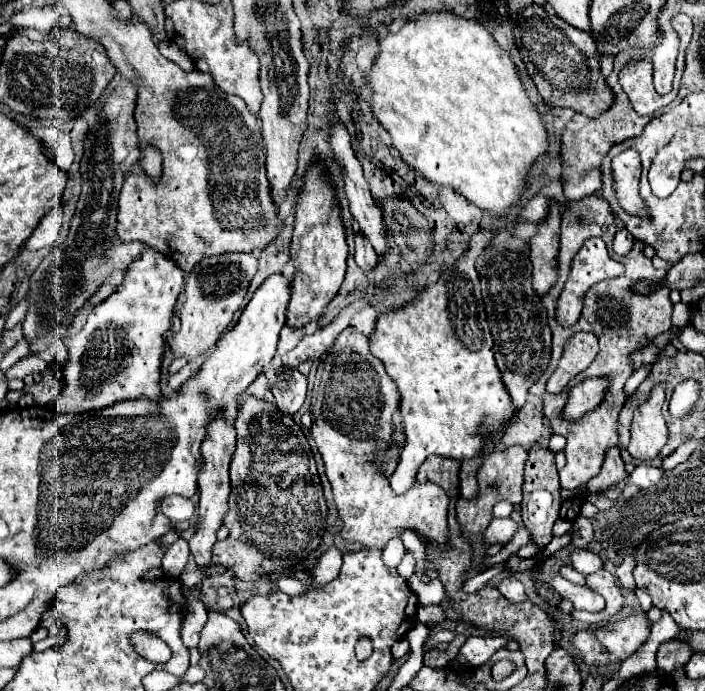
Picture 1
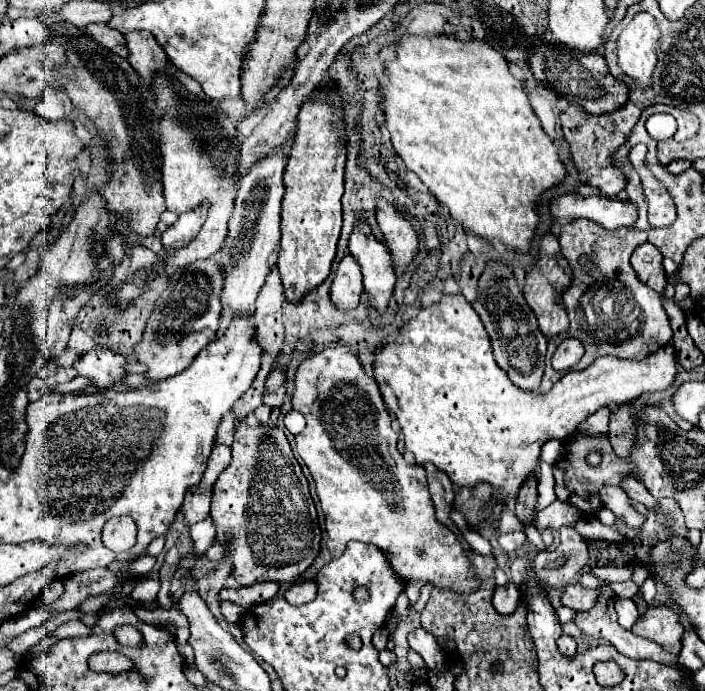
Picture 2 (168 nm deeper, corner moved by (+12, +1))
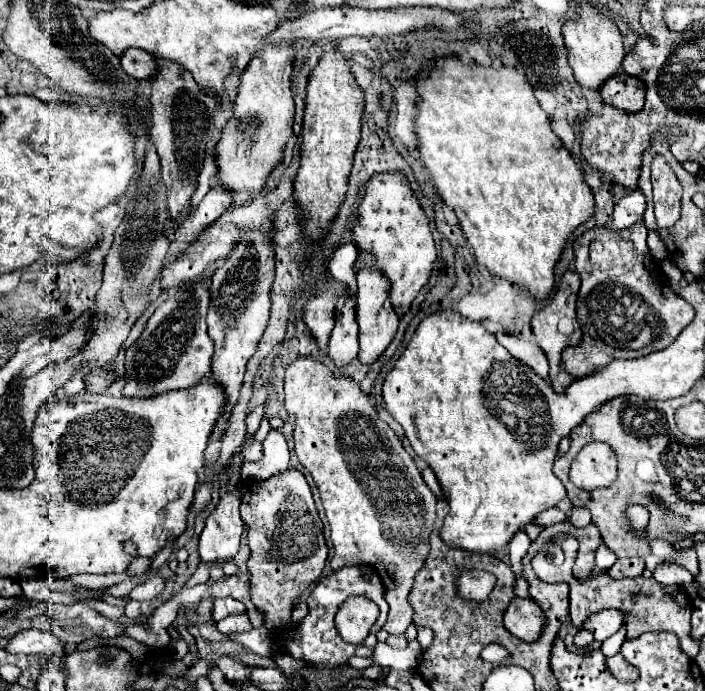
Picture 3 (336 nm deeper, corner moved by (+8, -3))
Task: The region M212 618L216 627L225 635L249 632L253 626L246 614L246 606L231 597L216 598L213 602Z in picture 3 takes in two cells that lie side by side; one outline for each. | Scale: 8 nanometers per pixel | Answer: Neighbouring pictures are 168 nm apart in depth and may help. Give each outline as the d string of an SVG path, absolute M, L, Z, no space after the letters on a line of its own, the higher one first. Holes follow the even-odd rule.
M231 597L216 598L213 603L212 618L215 623L228 616L238 616L247 612L243 602Z
M241 613L238 616L228 616L216 623L216 627L221 633L228 636L246 633L253 628L246 613Z

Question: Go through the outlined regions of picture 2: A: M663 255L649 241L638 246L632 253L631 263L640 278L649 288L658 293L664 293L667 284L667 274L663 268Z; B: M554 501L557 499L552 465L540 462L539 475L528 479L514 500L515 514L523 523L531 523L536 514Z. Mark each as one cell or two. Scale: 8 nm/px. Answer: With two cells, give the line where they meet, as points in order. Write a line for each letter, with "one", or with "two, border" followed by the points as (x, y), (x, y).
A: one
B: two, border (535, 476), (537, 496), (533, 510), (536, 513)

